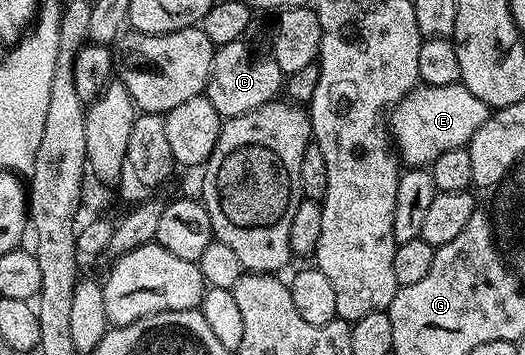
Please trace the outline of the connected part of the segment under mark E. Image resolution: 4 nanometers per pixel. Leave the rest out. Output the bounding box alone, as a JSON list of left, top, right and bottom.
[389,82,489,168]

